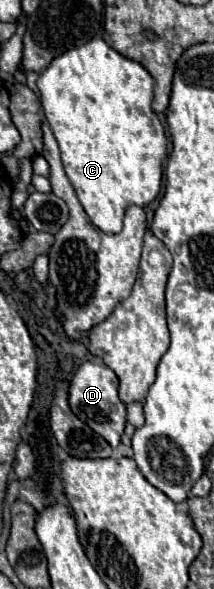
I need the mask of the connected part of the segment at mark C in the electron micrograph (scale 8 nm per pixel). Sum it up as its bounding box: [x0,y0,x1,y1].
[38,39,166,235]

